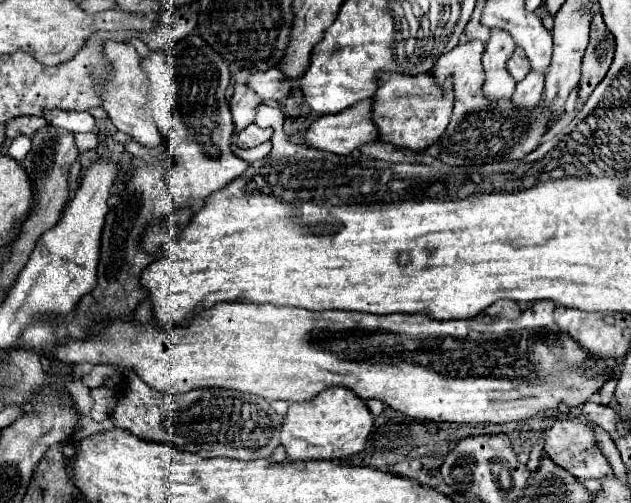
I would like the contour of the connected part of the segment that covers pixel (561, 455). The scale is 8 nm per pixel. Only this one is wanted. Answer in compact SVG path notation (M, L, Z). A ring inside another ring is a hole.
M565 419L565 421L555 421L549 431L543 435L545 439L545 455L553 459L561 469L569 471L577 479L603 479L605 475L611 473L611 465L607 463L605 455L597 449L595 445L595 435L593 429L587 427L581 419Z

